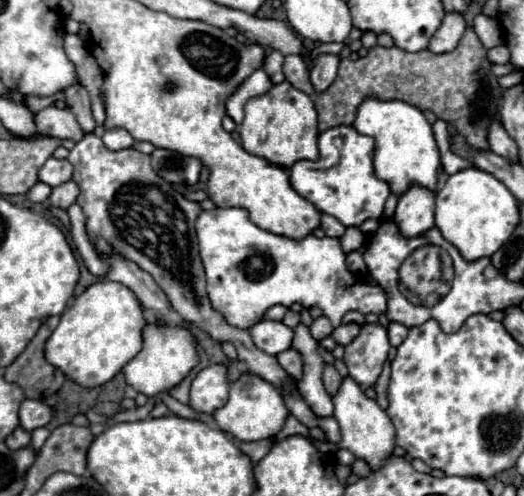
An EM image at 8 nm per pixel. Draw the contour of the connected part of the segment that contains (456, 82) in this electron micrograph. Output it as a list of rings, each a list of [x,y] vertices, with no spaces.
[[[469,27],[457,49],[451,53],[435,55],[429,49],[407,53],[399,47],[375,47],[363,59],[345,59],[341,61],[331,87],[313,97],[319,115],[319,131],[323,133],[335,125],[353,125],[359,105],[367,99],[405,101],[423,111],[429,109],[439,119],[453,123],[455,131],[465,137],[473,149],[489,149],[487,125],[491,113],[501,103],[503,89],[497,85],[497,77],[489,71],[491,63],[485,55],[487,49]]]

